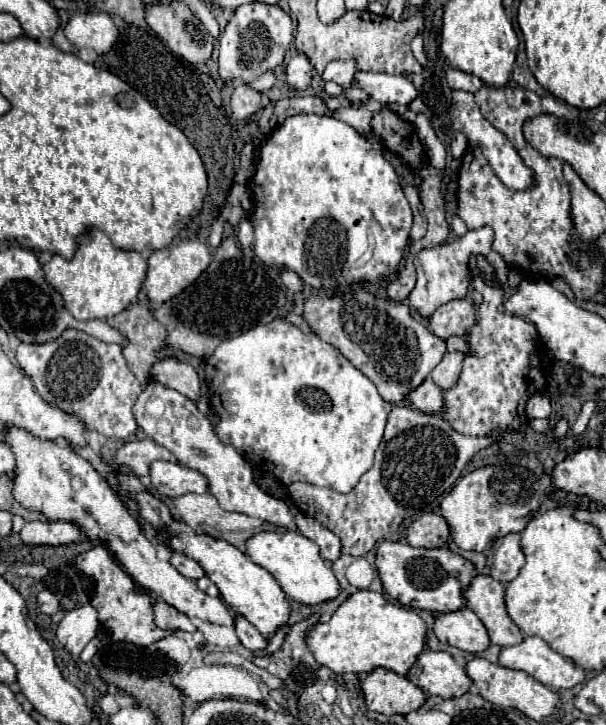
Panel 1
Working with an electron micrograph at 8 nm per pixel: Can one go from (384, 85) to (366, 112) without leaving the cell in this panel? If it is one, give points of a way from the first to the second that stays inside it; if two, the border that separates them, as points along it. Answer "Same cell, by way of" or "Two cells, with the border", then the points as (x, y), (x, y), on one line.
Two cells, with the border (369, 99), (374, 99), (384, 104), (399, 104), (400, 106), (405, 106), (408, 108)

